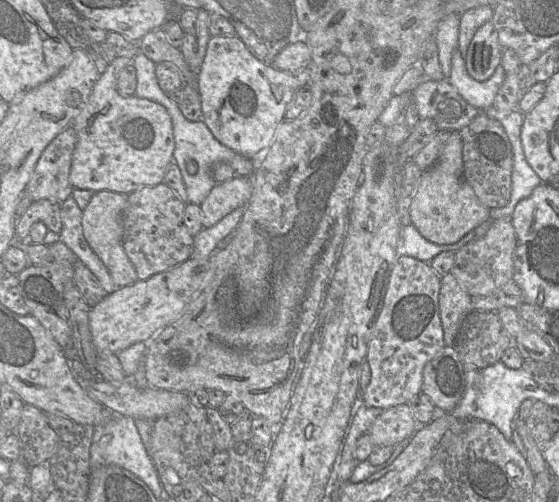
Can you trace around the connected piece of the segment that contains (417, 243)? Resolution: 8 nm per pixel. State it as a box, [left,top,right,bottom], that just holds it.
[400,224,475,263]

